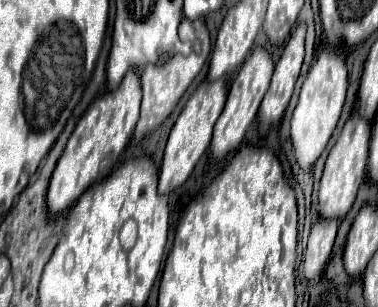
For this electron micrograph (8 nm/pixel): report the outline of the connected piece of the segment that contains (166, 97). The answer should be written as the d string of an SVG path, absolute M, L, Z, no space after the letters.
M183 18L179 24L179 38L181 42L191 42L193 44L193 52L189 56L181 56L181 54L173 55L165 64L159 66L145 66L141 70L141 88L143 88L143 102L141 102L141 116L139 122L135 126L135 140L139 142L147 132L155 130L169 114L171 110L177 106L179 98L183 96L183 92L187 90L187 86L193 82L193 78L199 74L199 70L203 68L203 64L208 59L211 41L209 32L205 28L203 18L197 18L195 22Z

